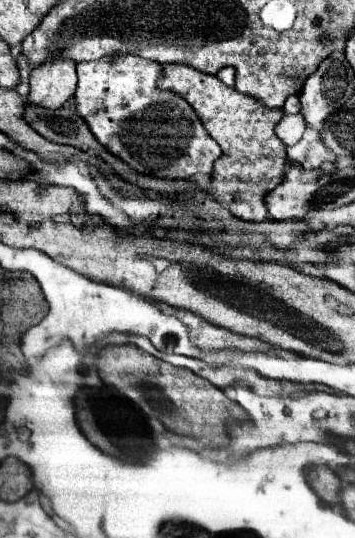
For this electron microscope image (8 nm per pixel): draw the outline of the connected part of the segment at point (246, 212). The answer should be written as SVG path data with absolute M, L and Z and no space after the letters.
M161 64L161 72L163 78L159 78L157 88L171 90L183 96L189 102L189 106L193 106L193 110L197 112L205 130L215 138L215 142L223 150L221 158L215 162L209 180L209 190L213 198L241 220L271 220L263 198L283 180L287 164L285 144L277 138L273 130L281 120L283 110L267 110L255 98L247 98L235 88L223 84L217 76L203 74L187 64Z

